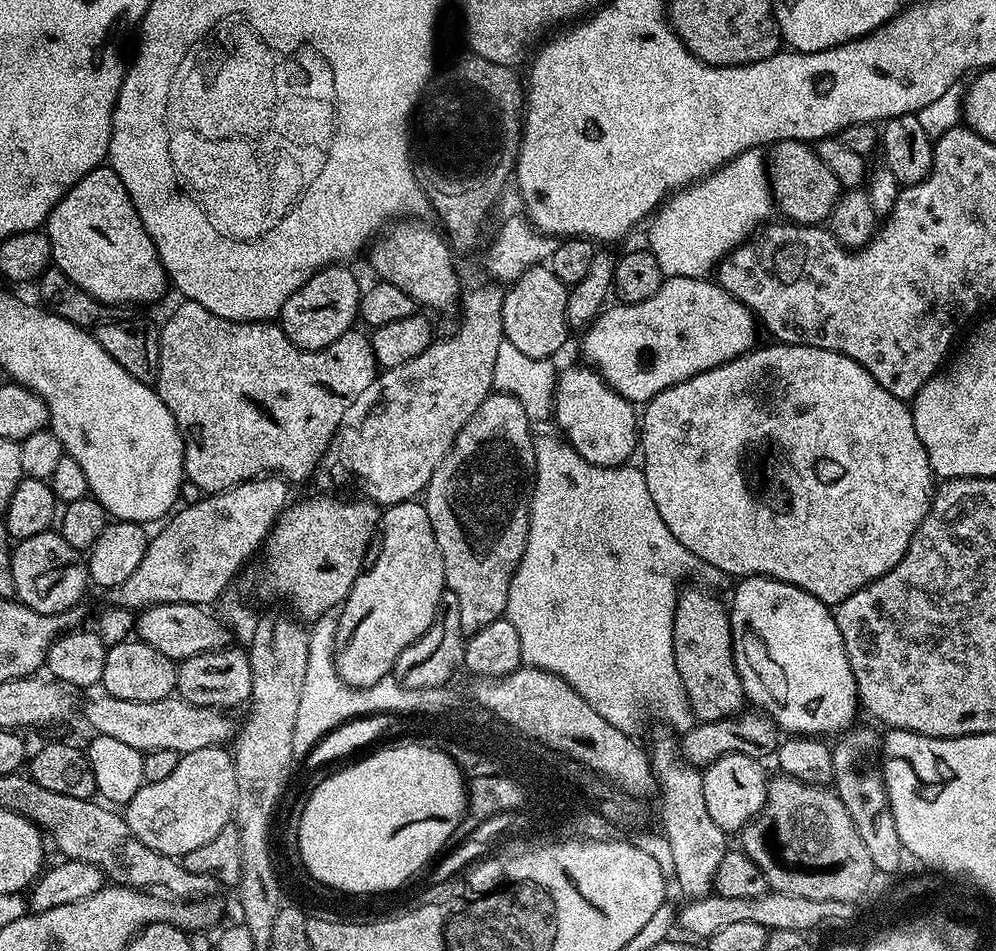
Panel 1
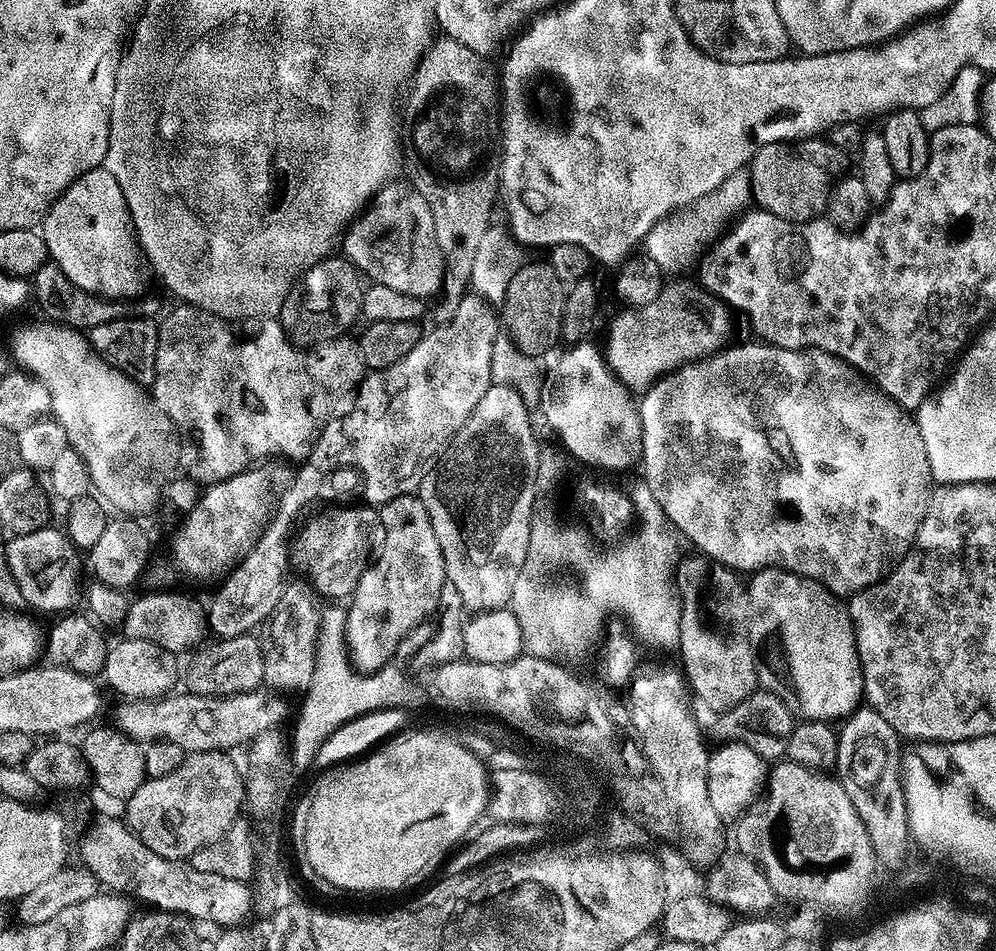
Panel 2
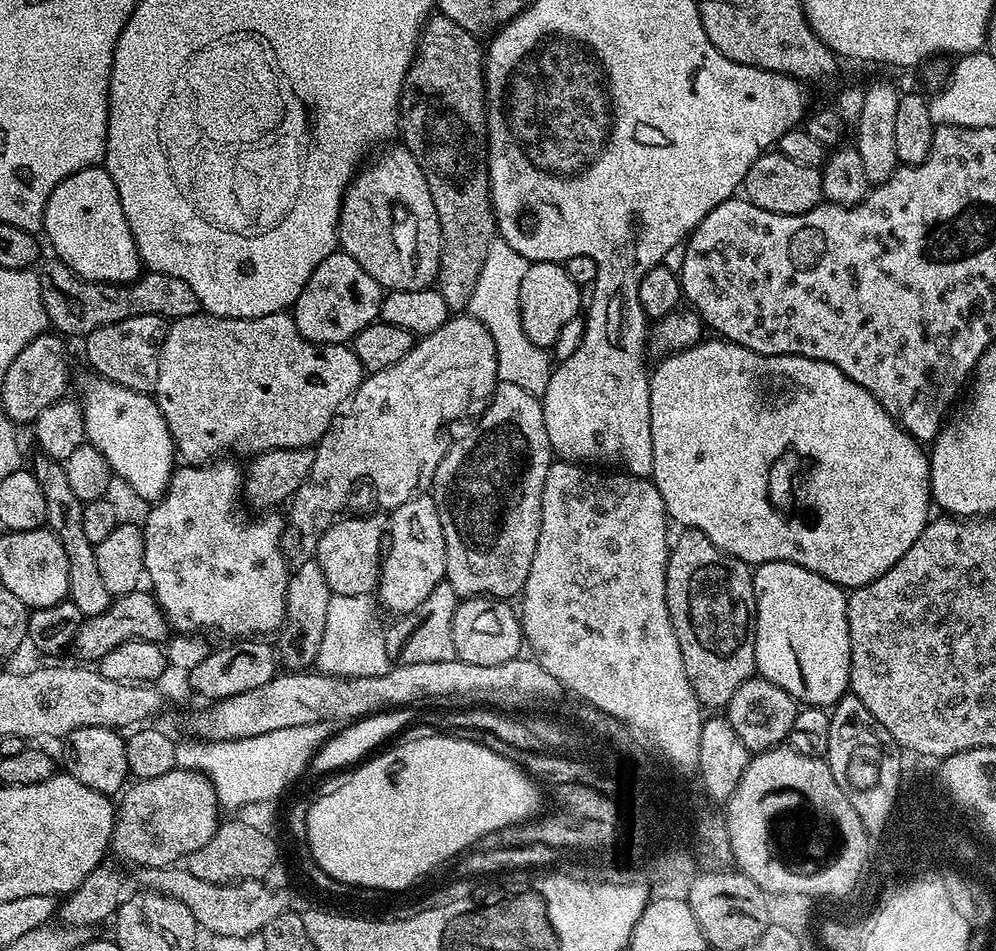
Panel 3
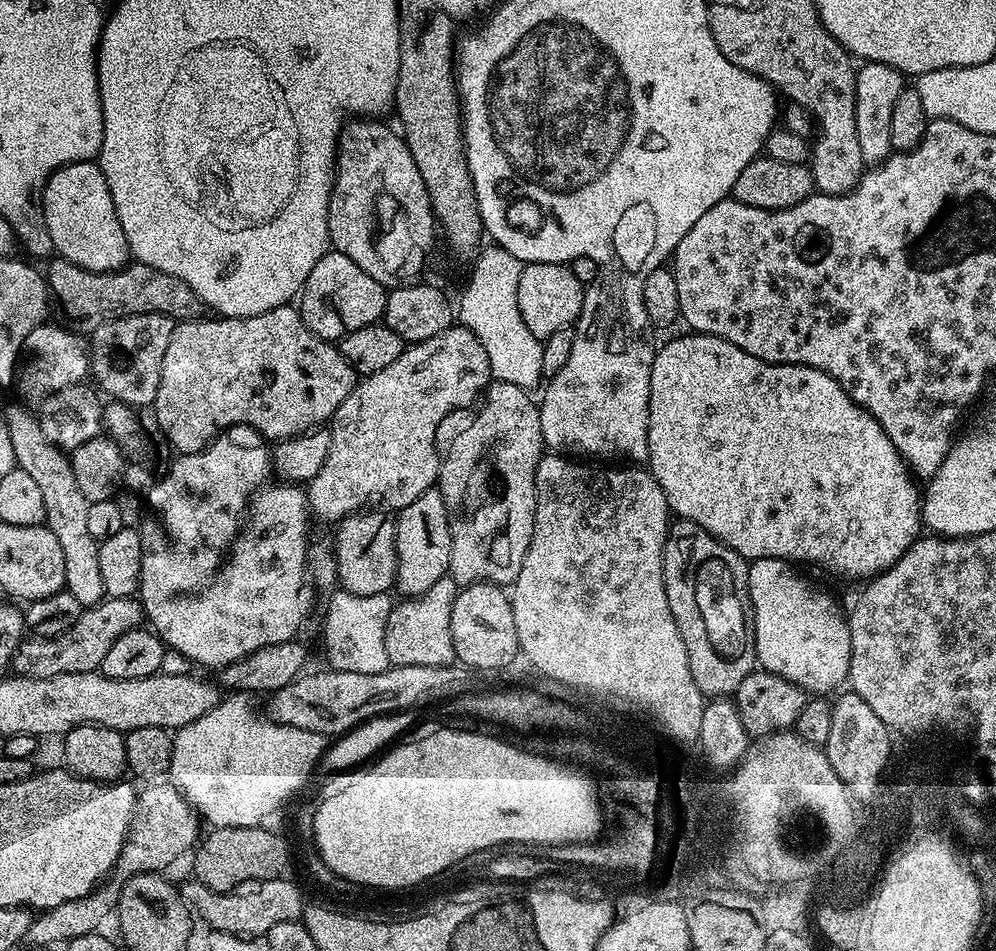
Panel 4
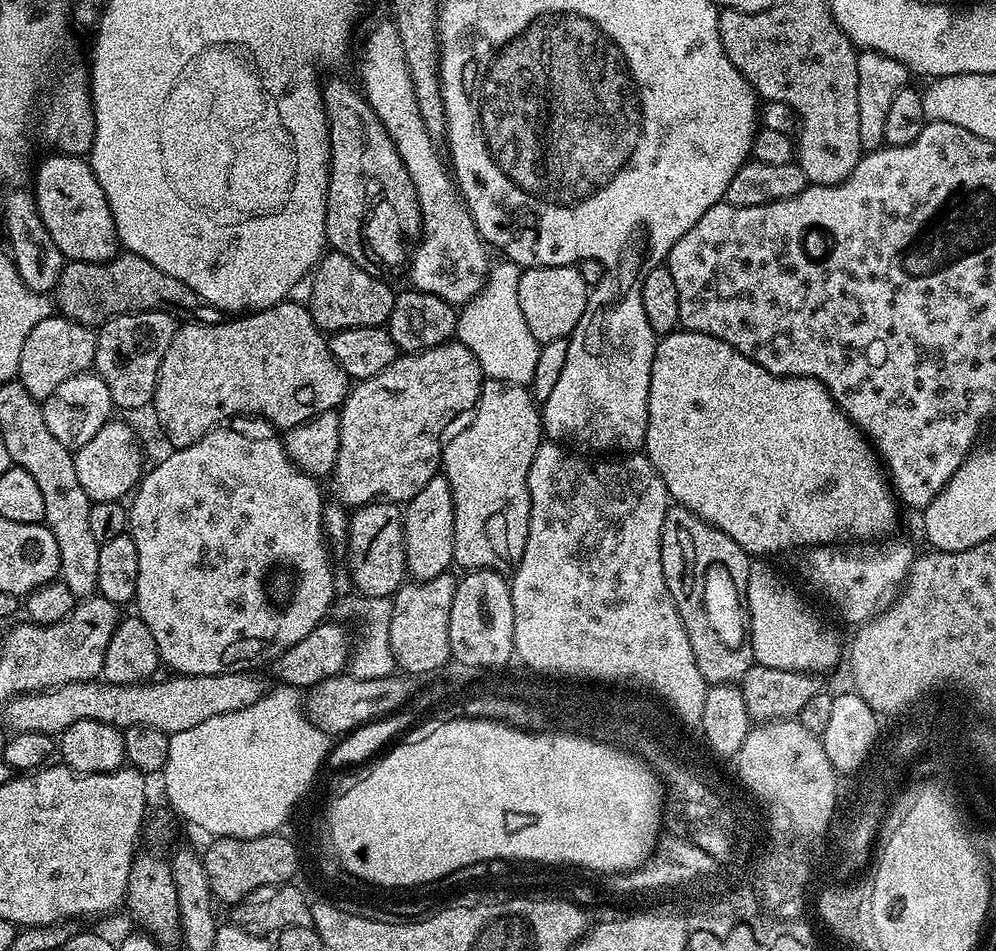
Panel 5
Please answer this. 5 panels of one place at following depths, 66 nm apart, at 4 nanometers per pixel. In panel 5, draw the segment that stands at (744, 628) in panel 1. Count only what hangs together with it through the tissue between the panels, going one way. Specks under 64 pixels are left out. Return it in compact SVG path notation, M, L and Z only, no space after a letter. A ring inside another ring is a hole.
M756 562L751 565L748 569L748 618L750 621L750 627L752 630L752 654L757 665L764 665L766 667L774 667L778 670L786 670L786 671L798 671L798 672L806 672L813 674L821 674L820 672L824 672L827 668L832 668L836 663L840 660L840 640L836 637L836 632L832 628L827 628L826 625L823 624L822 621L819 620L818 617L815 616L814 613L808 609L808 604L803 600L802 597L799 596L798 593L795 592L792 588L787 588L786 585L783 584L782 581L779 580L778 577L775 576L774 573L771 572L770 569L767 568L767 563L764 562Z

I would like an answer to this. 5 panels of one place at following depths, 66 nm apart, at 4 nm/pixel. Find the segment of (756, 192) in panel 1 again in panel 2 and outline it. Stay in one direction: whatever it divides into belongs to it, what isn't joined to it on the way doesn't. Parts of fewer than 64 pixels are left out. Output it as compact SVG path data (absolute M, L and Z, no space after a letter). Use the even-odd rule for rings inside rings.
M738 171L717 192L704 196L691 208L685 209L673 218L661 223L655 229L651 239L647 241L647 259L658 262L658 266L665 274L684 272L691 264L693 267L697 263L701 252L721 233L725 225L737 215L736 208L741 207L740 209L743 209L745 207L743 204L749 203L749 200L750 189L747 175L743 171Z

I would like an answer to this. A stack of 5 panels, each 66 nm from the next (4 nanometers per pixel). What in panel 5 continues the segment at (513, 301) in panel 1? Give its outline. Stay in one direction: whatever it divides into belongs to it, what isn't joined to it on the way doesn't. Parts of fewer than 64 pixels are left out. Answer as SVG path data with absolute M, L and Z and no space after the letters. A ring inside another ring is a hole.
M571 264L528 266L520 273L518 301L530 332L539 345L562 340L572 335L584 316L590 286L582 278L579 267Z

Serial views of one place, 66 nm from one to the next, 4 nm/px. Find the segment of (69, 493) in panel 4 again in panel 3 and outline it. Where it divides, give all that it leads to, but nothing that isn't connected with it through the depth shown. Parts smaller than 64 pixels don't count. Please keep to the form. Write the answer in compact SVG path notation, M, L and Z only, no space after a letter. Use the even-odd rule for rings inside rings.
M37 455L37 460L30 464L30 470L38 478L38 486L42 486L42 494L46 494L46 518L47 527L56 533L62 542L62 550L66 550L66 562L70 566L70 582L68 583L68 596L72 604L78 606L78 610L85 618L102 614L112 603L113 597L102 586L98 578L98 562L96 561L96 549L86 538L82 531L82 510L84 504L70 490L70 482L66 479L66 470L59 460L52 460L49 456Z

